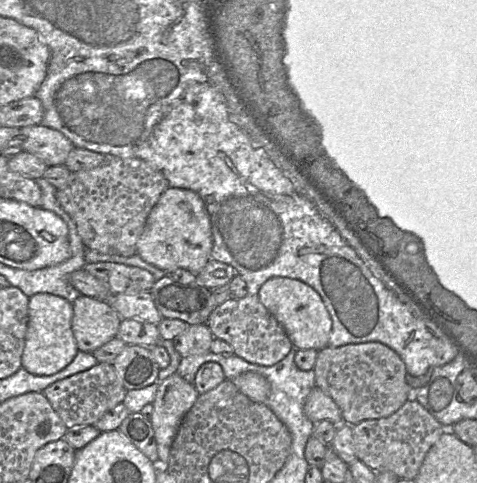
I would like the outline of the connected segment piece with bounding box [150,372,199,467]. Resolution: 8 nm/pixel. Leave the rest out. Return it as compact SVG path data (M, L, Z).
M176 372L158 382L150 422L155 434L158 462L165 467L181 421L195 403L199 392L193 383Z

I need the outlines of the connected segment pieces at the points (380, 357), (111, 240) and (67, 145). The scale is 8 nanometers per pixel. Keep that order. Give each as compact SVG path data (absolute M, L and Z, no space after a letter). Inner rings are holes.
M380 342L347 344L339 347L326 346L318 350L314 373L316 386L334 400L341 410L343 422L348 425L388 417L412 395L412 390L406 381L407 371L404 362L394 350Z
M106 156L108 161L88 170L71 172L65 185L56 191L59 205L74 221L85 248L103 254L132 256L137 253L137 241L142 234L151 209L169 187L164 174L140 158Z
M42 124L20 128L23 151L41 159L47 166L62 165L74 145L61 132Z

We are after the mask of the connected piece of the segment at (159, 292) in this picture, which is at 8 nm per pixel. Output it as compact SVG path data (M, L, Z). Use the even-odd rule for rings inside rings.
M167 274L154 283L150 293L162 318L180 319L188 325L206 323L211 311L217 306L212 301L210 289L197 281L182 284Z

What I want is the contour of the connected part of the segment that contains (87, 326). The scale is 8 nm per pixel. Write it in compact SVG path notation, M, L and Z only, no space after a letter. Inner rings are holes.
M80 295L72 306L71 327L78 350L92 353L116 337L122 318L108 302Z

